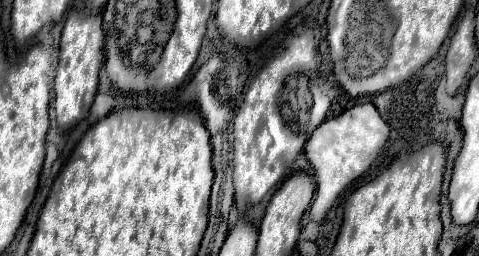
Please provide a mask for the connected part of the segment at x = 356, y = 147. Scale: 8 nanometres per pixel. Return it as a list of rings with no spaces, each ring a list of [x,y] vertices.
[[[371,102],[357,104],[345,110],[343,114],[339,114],[337,118],[327,118],[311,134],[311,138],[305,144],[305,156],[317,176],[317,190],[315,190],[313,204],[309,208],[311,220],[323,222],[323,218],[327,216],[327,212],[331,210],[339,194],[355,178],[359,178],[365,170],[369,170],[373,160],[383,152],[387,138],[389,138],[389,124],[381,118],[381,114]]]

